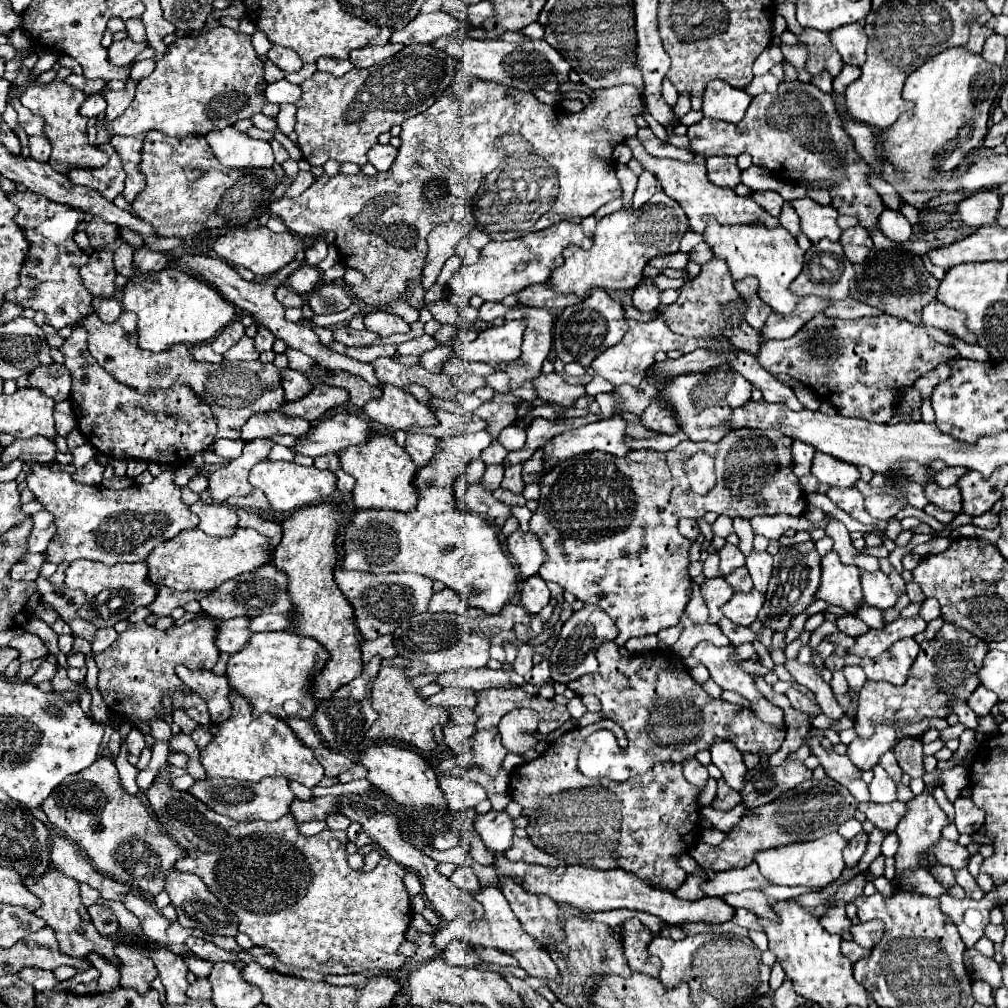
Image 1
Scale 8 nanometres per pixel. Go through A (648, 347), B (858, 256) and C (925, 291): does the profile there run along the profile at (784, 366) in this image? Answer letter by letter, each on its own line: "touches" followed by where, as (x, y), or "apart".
A: apart
B: apart
C: touches (902, 317)

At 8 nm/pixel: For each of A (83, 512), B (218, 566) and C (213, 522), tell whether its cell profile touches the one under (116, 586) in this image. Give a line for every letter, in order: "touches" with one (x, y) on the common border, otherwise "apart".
A: touches (105, 563)
B: touches (147, 575)
C: apart

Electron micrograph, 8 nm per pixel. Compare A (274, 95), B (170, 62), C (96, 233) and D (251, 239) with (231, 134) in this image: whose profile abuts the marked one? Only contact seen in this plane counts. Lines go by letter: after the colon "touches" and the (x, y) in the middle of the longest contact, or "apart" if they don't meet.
A: apart
B: touches (218, 131)
C: apart
D: apart

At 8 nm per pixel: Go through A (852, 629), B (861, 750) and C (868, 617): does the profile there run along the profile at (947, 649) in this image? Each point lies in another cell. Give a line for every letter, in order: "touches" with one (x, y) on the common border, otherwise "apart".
A: apart
B: touches (889, 725)
C: apart

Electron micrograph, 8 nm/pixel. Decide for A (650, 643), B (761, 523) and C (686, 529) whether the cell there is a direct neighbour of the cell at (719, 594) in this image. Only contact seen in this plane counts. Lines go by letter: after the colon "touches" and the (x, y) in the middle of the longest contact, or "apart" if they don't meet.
A: apart
B: apart
C: apart

